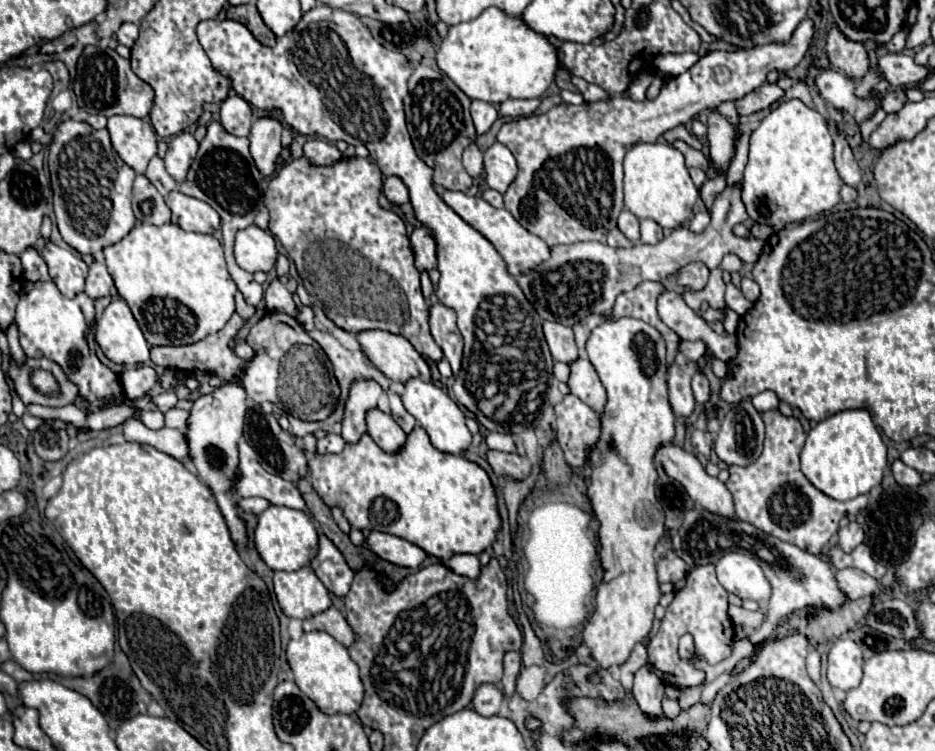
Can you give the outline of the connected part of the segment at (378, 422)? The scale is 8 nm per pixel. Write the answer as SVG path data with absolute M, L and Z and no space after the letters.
M372 410L368 412L366 422L368 422L368 434L384 452L396 454L406 444L406 432L394 422L392 416L380 410Z

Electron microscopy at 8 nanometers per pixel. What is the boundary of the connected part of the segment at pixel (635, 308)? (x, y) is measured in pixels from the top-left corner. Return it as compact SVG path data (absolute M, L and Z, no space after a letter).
M644 282L644 284L638 284L632 292L626 292L626 294L620 294L616 298L616 308L612 310L612 316L608 316L610 320L616 320L620 316L632 316L632 318L638 318L638 320L644 320L648 324L652 324L666 340L666 346L668 346L668 364L672 364L674 356L676 356L676 350L678 350L678 344L680 344L680 338L676 332L672 332L660 318L658 318L658 312L656 312L656 300L662 292L662 284L658 282Z

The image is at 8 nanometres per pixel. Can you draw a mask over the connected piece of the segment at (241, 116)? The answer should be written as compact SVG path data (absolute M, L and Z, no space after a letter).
M230 94L220 106L220 124L234 136L248 136L252 126L250 104L238 94Z

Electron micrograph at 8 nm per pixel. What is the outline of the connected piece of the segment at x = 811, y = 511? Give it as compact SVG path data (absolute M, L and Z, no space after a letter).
M778 410L764 412L762 420L766 424L762 456L748 468L730 466L726 488L732 492L736 516L752 522L762 532L796 544L810 554L820 554L830 538L838 532L838 522L848 514L850 506L854 506L854 512L858 512L870 504L870 496L864 494L848 502L838 502L816 490L800 470L800 452L806 440L800 422L796 418L782 416Z

